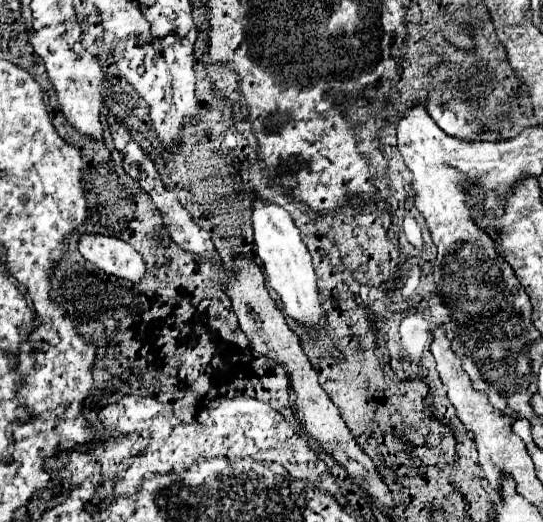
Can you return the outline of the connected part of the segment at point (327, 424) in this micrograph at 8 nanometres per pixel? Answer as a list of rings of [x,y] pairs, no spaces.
[[[237,255],[235,263],[233,263],[233,275],[235,281],[229,285],[223,285],[221,289],[229,295],[229,299],[233,301],[233,311],[239,317],[239,325],[241,331],[249,337],[251,347],[259,353],[265,355],[269,359],[273,359],[279,365],[285,365],[287,373],[289,373],[289,381],[291,381],[291,393],[289,393],[289,401],[291,407],[299,419],[299,423],[303,425],[305,433],[313,435],[321,447],[339,463],[347,469],[349,477],[353,479],[353,483],[357,483],[363,491],[367,491],[367,495],[373,499],[373,503],[381,503],[381,505],[391,505],[391,491],[387,489],[387,485],[383,483],[381,475],[377,473],[373,461],[369,459],[369,455],[365,455],[363,451],[359,451],[359,445],[355,443],[351,431],[347,429],[345,421],[339,415],[339,409],[331,403],[329,395],[325,393],[325,389],[319,385],[317,381],[317,371],[311,367],[307,355],[301,349],[299,337],[291,331],[291,327],[285,321],[283,311],[277,309],[275,301],[269,297],[267,289],[265,289],[265,275],[261,271],[261,267],[253,261],[247,259],[245,255]]]

